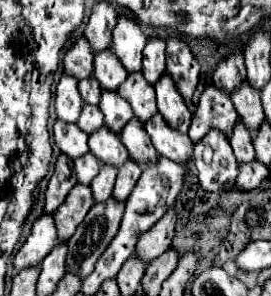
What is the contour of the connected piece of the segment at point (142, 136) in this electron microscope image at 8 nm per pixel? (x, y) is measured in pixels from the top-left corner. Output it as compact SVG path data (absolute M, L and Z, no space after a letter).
M133 118L133 122L129 122L125 130L121 130L119 138L123 146L129 150L129 158L133 162L137 162L139 166L157 164L157 152L153 150L149 142L149 134L145 134L145 128L137 122L137 118Z

